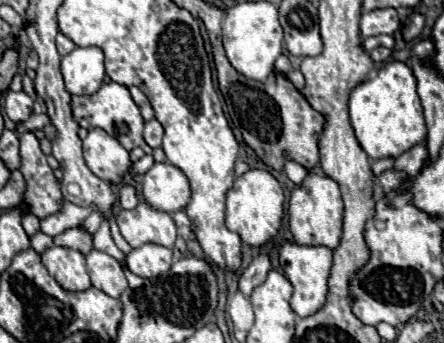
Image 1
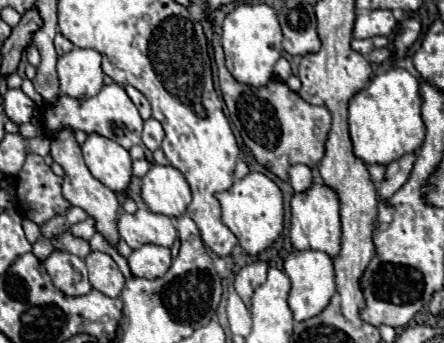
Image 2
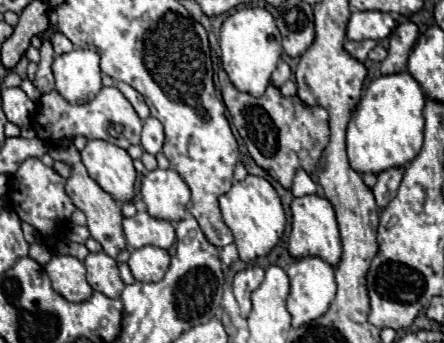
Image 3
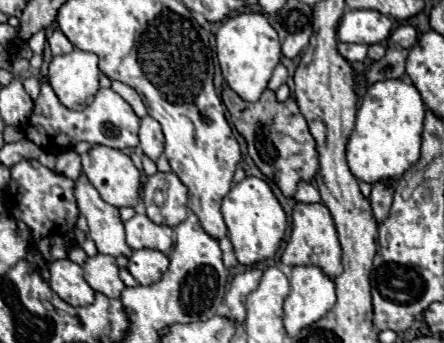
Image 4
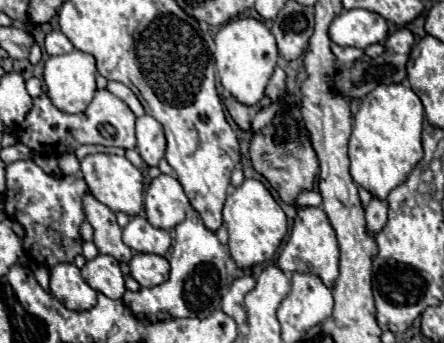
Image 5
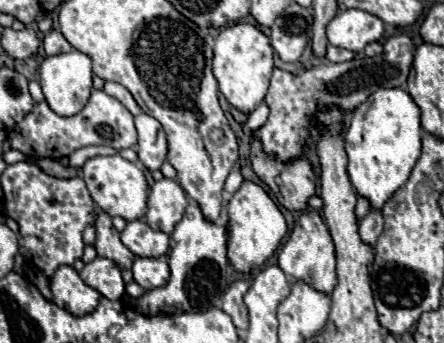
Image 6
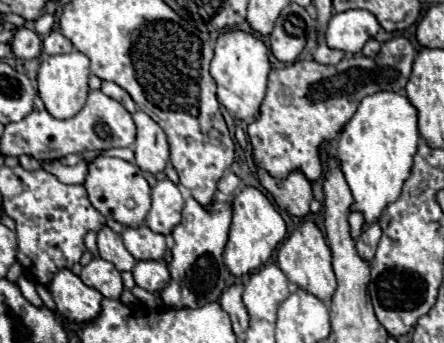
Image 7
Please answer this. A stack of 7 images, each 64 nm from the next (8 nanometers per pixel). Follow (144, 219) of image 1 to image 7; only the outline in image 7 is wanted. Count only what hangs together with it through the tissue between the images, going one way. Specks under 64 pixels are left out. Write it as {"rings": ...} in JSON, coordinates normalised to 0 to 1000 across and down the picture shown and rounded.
{"rings":[[[333,659],[284,665],[275,682],[284,729],[306,758],[365,758],[374,735],[374,700],[365,682],[347,682]]]}

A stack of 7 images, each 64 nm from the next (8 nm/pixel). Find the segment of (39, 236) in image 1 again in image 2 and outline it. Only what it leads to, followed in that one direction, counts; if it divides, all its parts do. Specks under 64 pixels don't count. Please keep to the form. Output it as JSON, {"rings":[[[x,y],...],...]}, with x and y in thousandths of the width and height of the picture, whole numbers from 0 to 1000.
{"rings":[[[90,694],[86,706],[72,711],[72,741],[77,741],[86,758],[104,758],[117,735],[122,735],[122,717],[113,711],[108,694]]]}

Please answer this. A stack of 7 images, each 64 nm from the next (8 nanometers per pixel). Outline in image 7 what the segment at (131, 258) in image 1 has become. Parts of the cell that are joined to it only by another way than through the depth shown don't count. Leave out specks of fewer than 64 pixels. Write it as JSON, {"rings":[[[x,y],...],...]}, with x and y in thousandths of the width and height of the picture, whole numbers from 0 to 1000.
{"rings":[[[351,758],[306,764],[306,781],[297,799],[302,799],[306,834],[333,851],[365,851],[383,822],[383,793],[374,764],[351,764]]]}

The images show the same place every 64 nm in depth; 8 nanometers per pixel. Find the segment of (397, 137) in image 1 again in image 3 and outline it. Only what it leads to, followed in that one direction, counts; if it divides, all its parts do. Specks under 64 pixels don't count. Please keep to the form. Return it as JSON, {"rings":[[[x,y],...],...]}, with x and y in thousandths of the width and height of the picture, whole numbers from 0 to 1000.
{"rings":[[[919,210],[847,227],[815,274],[797,350],[784,362],[779,431],[788,484],[806,507],[856,507],[874,490],[901,490],[928,472],[950,431],[955,303],[955,268]]]}

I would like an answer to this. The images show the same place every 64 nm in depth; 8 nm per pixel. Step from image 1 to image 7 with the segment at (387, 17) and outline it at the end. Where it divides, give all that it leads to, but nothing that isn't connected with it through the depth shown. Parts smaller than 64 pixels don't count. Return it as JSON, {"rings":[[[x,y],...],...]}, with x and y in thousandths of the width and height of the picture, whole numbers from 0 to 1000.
{"rings":[[[779,29],[748,41],[730,111],[739,140],[770,146],[779,157],[806,157],[851,87],[856,70],[829,29]]]}

